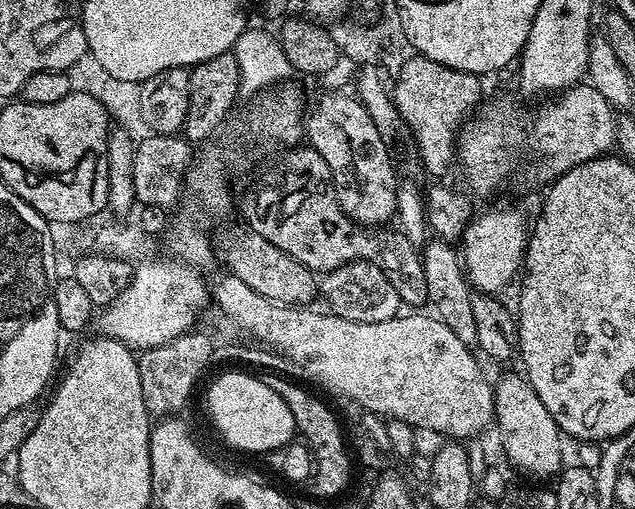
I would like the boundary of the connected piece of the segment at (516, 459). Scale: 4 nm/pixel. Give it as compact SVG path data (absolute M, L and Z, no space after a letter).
M508 373L494 388L495 426L507 457L524 472L542 479L561 472L564 437L556 421L523 374Z

